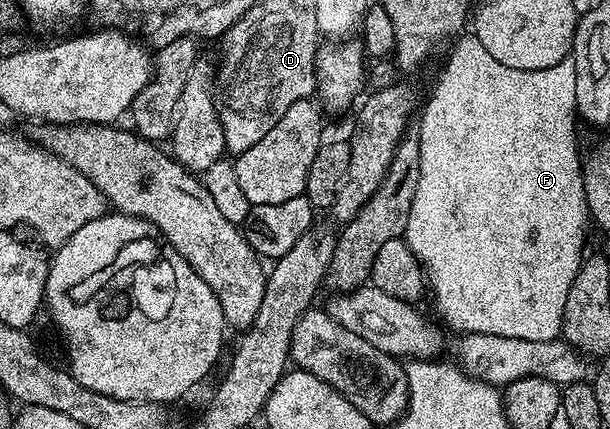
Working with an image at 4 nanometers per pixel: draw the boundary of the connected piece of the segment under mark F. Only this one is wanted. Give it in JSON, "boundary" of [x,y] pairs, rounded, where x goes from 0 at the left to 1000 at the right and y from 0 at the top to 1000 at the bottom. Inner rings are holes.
{"boundary":[[[756,84],[756,86],[751,86],[751,89],[749,89],[749,91],[748,91],[748,96],[744,96],[744,98],[749,98],[749,96],[751,96],[751,98],[749,98],[749,100],[746,100],[746,103],[744,103],[744,107],[743,107],[743,119],[739,119],[739,121],[738,121],[738,126],[736,126],[736,138],[733,138],[733,140],[731,140],[731,145],[730,145],[730,156],[726,156],[726,159],[725,159],[725,163],[723,163],[723,175],[720,175],[720,177],[718,177],[718,182],[716,182],[716,193],[713,193],[713,196],[711,196],[711,200],[710,200],[710,212],[707,212],[707,214],[705,214],[705,219],[703,219],[703,240],[700,240],[700,242],[698,242],[698,247],[697,247],[697,259],[693,259],[693,261],[692,261],[692,266],[690,266],[690,303],[689,303],[689,301],[687,301],[687,310],[685,310],[685,312],[684,312],[684,324],[685,324],[685,326],[687,326],[687,438],[680,438],[680,466],[674,466],[674,503],[667,503],[667,531],[666,531],[666,534],[664,534],[664,543],[662,543],[662,548],[661,548],[661,552],[662,552],[662,557],[664,557],[664,562],[666,562],[666,564],[669,564],[669,569],[670,569],[670,576],[672,576],[672,578],[674,578],[674,587],[675,587],[675,590],[677,590],[677,594],[679,594],[679,597],[680,597],[680,599],[684,599],[684,601],[685,601],[685,604],[687,604],[687,608],[689,608],[689,611],[690,611],[690,627],[692,627],[692,629],[695,629],[695,632],[697,632],[697,636],[698,636],[698,641],[700,641],[700,667],[702,667],[702,674],[703,674],[703,676],[705,676],[705,678],[707,678],[707,695],[708,695],[708,685],[710,685],[710,713],[711,713],[711,718],[713,718],[713,720],[716,720],[716,732],[718,732],[718,737],[720,737],[720,739],[723,739],[723,741],[725,741],[725,746],[723,746],[723,744],[721,744],[721,748],[723,748],[723,751],[725,751],[725,753],[728,753],[728,758],[730,758],[730,760],[731,760],[731,762],[734,762],[734,760],[733,760],[733,758],[736,758],[736,760],[738,760],[738,765],[739,765],[739,767],[743,767],[743,769],[749,769],[749,772],[748,772],[748,774],[761,774],[761,776],[766,776],[766,779],[810,779],[810,781],[811,781],[811,783],[828,783],[828,786],[831,786],[831,788],[879,788],[879,790],[882,790],[882,793],[898,793],[898,790],[903,790],[903,788],[910,788],[910,786],[915,786],[915,781],[918,781],[918,776],[920,776],[920,748],[921,748],[921,746],[923,746],[923,709],[930,709],[930,681],[931,681],[931,678],[933,678],[933,674],[934,674],[934,671],[936,671],[936,653],[943,653],[943,643],[944,643],[944,641],[946,641],[946,639],[948,639],[948,636],[949,636],[949,634],[951,634],[951,629],[952,629],[952,613],[954,613],[954,608],[956,608],[956,594],[957,594],[957,592],[959,592],[959,590],[961,590],[961,583],[959,583],[959,543],[962,543],[962,541],[964,541],[964,536],[966,536],[966,527],[967,527],[967,531],[969,531],[969,510],[967,510],[967,506],[966,506],[966,478],[964,478],[964,476],[961,476],[961,471],[959,471],[959,410],[957,410],[957,403],[956,403],[956,368],[954,368],[954,361],[951,361],[951,364],[949,364],[949,361],[946,361],[946,336],[944,336],[944,331],[943,331],[943,312],[941,312],[941,308],[939,308],[939,275],[941,275],[941,284],[943,284],[943,259],[944,259],[944,252],[946,252],[946,245],[944,245],[944,242],[943,242],[943,149],[941,149],[941,147],[939,147],[939,138],[938,138],[938,133],[931,133],[931,135],[925,135],[925,138],[923,138],[923,140],[916,140],[916,149],[903,149],[903,159],[884,159],[884,161],[882,161],[882,163],[852,163],[852,161],[851,161],[851,159],[831,159],[831,149],[818,149],[818,140],[811,140],[811,131],[805,131],[805,121],[798,121],[798,112],[792,112],[792,103],[785,103],[785,93],[784,93],[784,91],[782,91],[782,86],[779,86],[779,84],[767,84],[767,86],[769,86],[769,89],[762,89],[762,86],[764,86],[764,84]]]}

